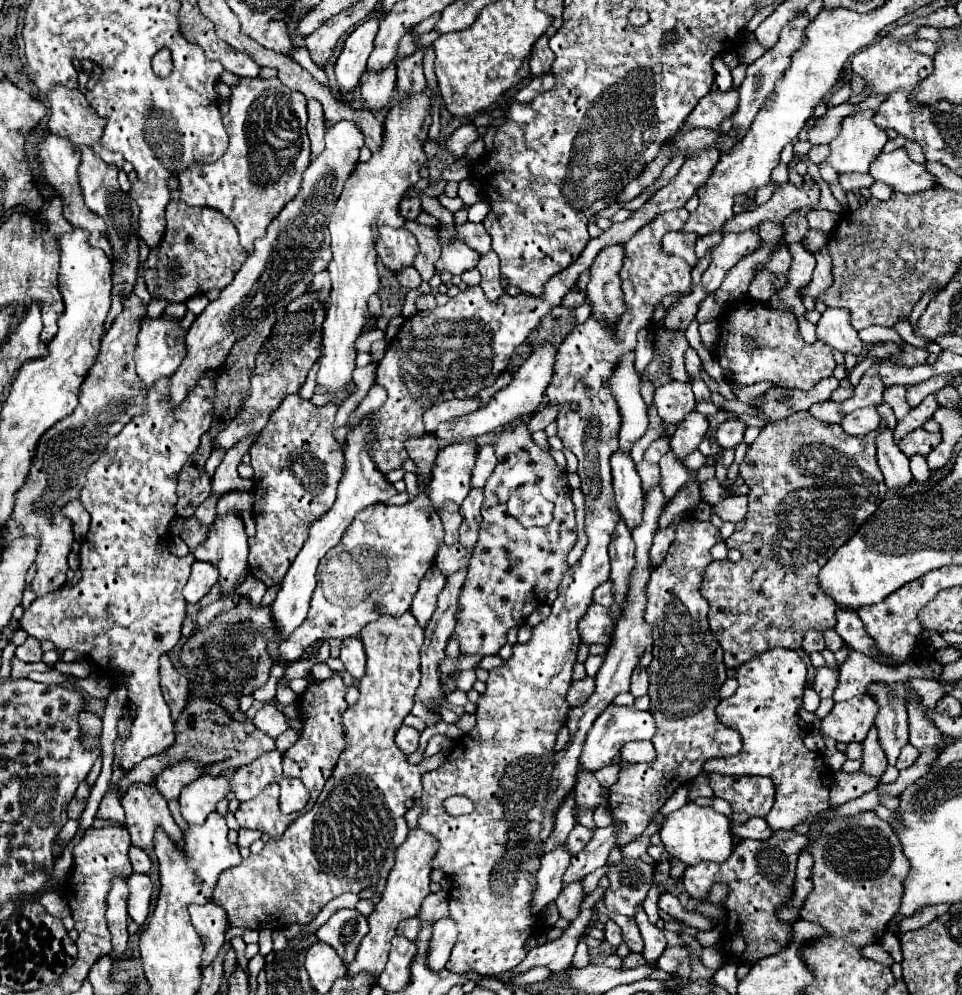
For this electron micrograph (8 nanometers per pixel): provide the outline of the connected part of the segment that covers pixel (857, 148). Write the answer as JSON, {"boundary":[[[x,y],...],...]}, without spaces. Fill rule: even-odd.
{"boundary":[[[875,109],[851,113],[841,127],[841,133],[831,141],[829,163],[837,173],[857,171],[867,173],[871,161],[881,153],[887,143],[887,135],[873,123]]]}

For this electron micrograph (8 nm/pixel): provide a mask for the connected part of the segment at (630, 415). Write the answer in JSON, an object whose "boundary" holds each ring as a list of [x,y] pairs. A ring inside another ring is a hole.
{"boundary":[[[627,353],[615,365],[609,377],[609,389],[617,401],[621,413],[621,429],[619,429],[619,449],[623,453],[631,453],[633,443],[643,437],[649,427],[647,421],[647,405],[639,393],[639,375],[635,371],[635,353]]]}

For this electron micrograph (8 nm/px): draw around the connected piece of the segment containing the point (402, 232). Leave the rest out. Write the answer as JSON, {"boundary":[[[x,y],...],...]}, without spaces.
{"boundary":[[[391,227],[379,229],[379,239],[375,249],[383,265],[393,275],[397,275],[405,267],[411,267],[415,261],[415,255],[419,253],[417,239],[409,229],[391,229]]]}

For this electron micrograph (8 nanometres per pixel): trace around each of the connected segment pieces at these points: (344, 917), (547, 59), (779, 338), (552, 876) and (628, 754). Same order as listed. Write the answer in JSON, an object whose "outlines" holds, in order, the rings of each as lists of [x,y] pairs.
{"outlines":[[[[337,909],[331,919],[317,929],[317,937],[319,941],[329,943],[343,963],[349,965],[367,931],[367,917],[363,917],[357,909]]],[[[549,35],[539,37],[539,41],[533,45],[531,53],[531,73],[537,77],[551,69],[551,63],[555,59],[555,53],[549,49]]],[[[741,301],[723,307],[721,315],[721,339],[717,345],[717,361],[729,383],[753,385],[759,381],[771,381],[775,387],[811,389],[823,377],[831,377],[835,369],[833,349],[827,343],[805,343],[799,335],[797,317],[793,313],[773,311],[757,301]]],[[[561,845],[559,849],[541,857],[541,867],[537,871],[537,887],[531,897],[531,915],[539,917],[541,911],[549,903],[553,903],[555,897],[561,893],[561,889],[563,889],[561,879],[563,879],[569,859],[571,859],[571,855],[567,853],[565,845]]],[[[641,741],[641,743],[627,743],[621,749],[621,757],[627,759],[629,763],[643,763],[643,761],[653,761],[655,759],[655,749],[651,741]]]]}

